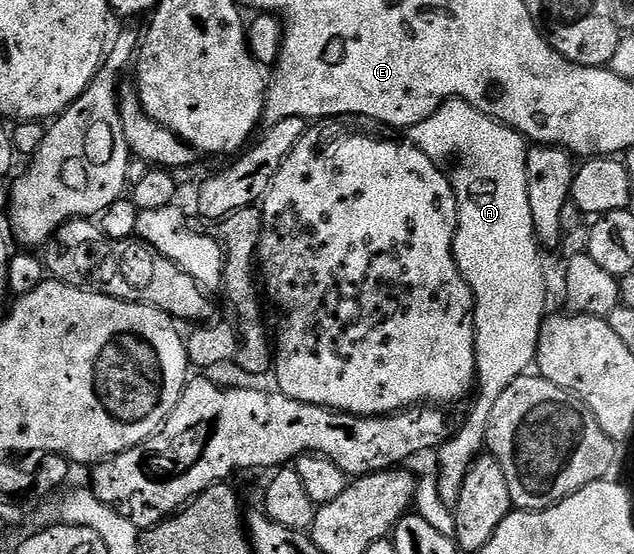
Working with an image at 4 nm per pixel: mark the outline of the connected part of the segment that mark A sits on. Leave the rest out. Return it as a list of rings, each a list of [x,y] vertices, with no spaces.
[[[459,98],[449,100],[429,119],[412,125],[409,130],[410,144],[415,145],[429,159],[436,163],[456,159],[455,171],[451,173],[451,182],[459,208],[459,226],[455,232],[455,262],[475,297],[475,375],[479,398],[463,426],[456,428],[444,445],[439,446],[439,485],[431,477],[418,478],[415,486],[414,512],[425,523],[429,523],[441,535],[454,538],[455,511],[452,508],[465,487],[465,475],[484,452],[489,431],[489,415],[497,407],[497,399],[505,395],[509,383],[528,372],[535,365],[535,356],[539,346],[541,327],[547,309],[547,281],[543,278],[543,261],[539,258],[541,246],[535,240],[533,211],[529,211],[529,191],[527,190],[528,142],[521,134],[495,121],[492,117],[477,111],[471,104]]]

